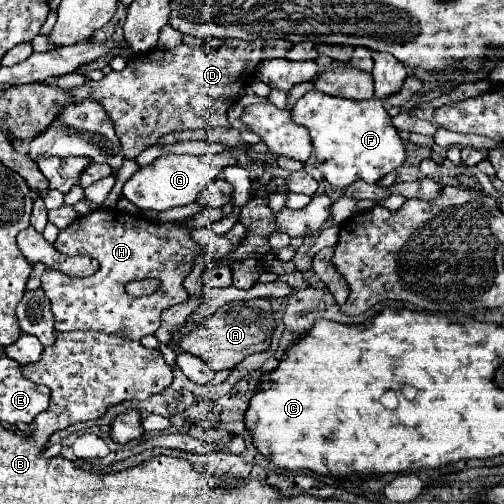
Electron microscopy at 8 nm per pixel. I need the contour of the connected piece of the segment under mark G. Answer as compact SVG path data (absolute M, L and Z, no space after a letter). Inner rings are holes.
M162 154L152 164L142 166L124 184L122 194L142 210L168 210L174 206L186 206L196 200L196 196L220 174L224 166L234 164L228 154L216 156L190 156L190 154Z

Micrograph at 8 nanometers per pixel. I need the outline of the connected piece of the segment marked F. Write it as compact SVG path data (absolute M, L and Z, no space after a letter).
M310 90L294 104L292 120L308 128L316 150L318 170L332 186L346 188L358 178L364 182L378 182L384 174L406 162L406 142L400 138L390 114L376 96L366 102L356 102Z

